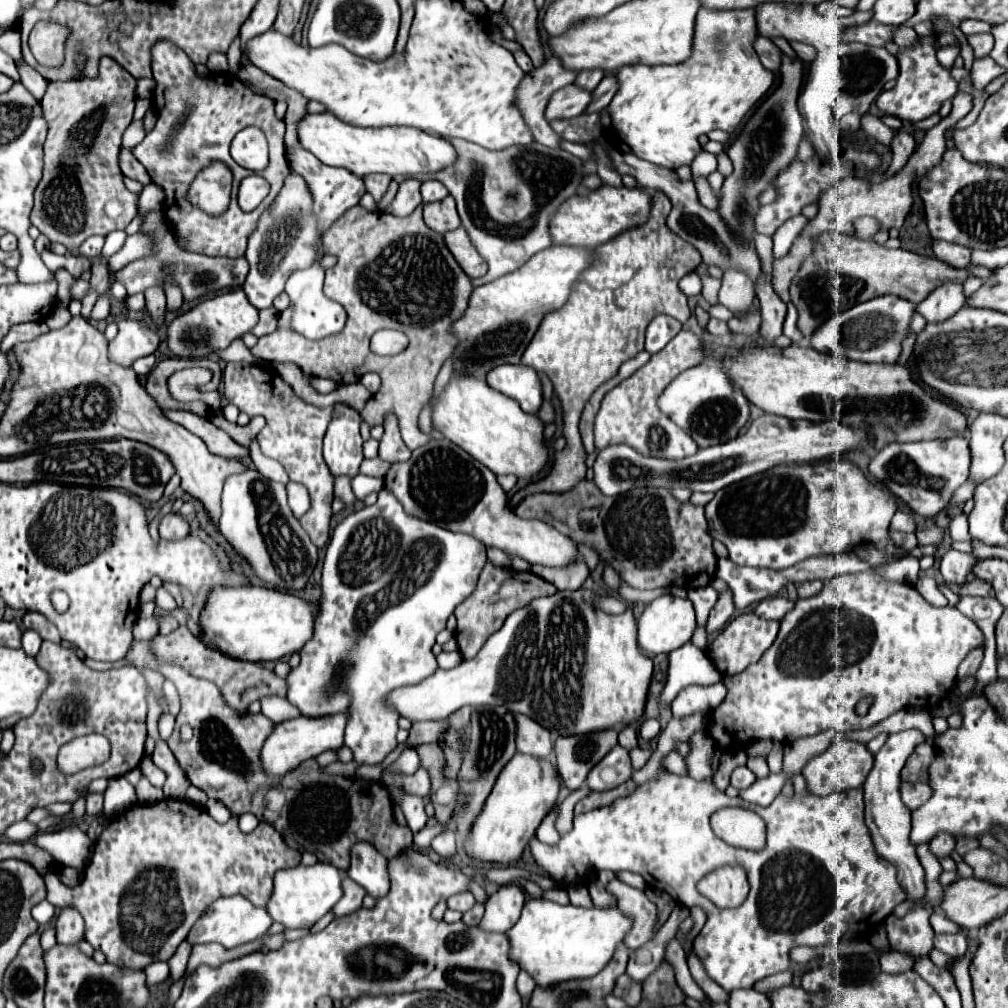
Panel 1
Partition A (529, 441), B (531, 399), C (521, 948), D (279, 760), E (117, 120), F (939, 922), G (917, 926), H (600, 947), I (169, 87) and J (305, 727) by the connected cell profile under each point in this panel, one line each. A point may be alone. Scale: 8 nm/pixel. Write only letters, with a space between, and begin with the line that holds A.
A
B
C H
D J
E
F
G
I

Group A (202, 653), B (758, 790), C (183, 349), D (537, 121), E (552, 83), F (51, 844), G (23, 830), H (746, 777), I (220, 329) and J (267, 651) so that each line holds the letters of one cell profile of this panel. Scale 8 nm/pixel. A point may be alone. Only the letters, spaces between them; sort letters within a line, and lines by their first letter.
A
B
C I
D E
F
G
H
J

